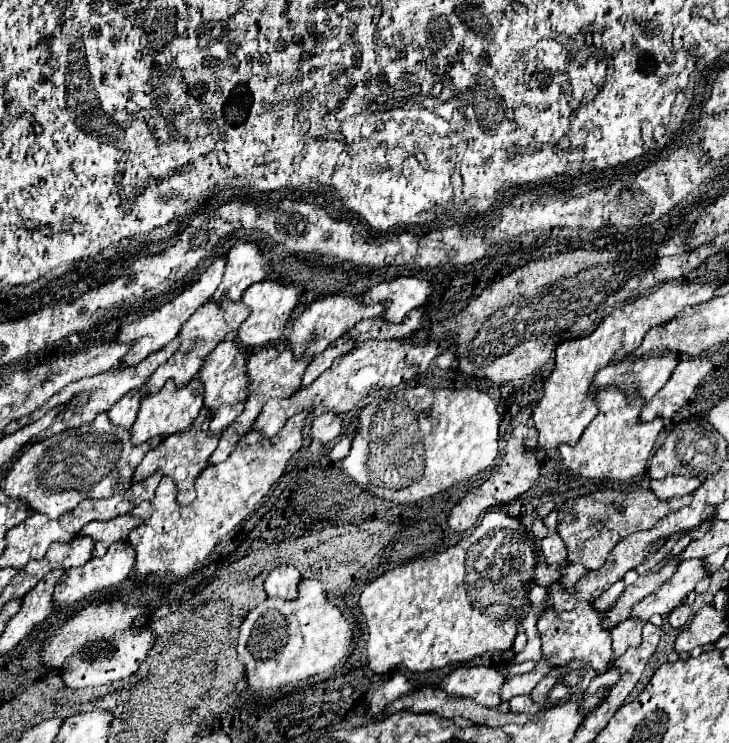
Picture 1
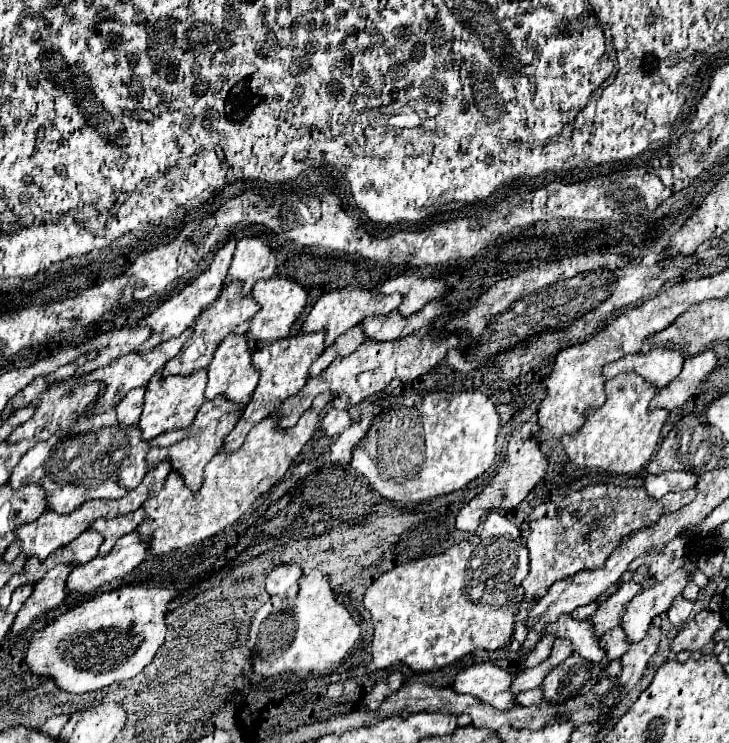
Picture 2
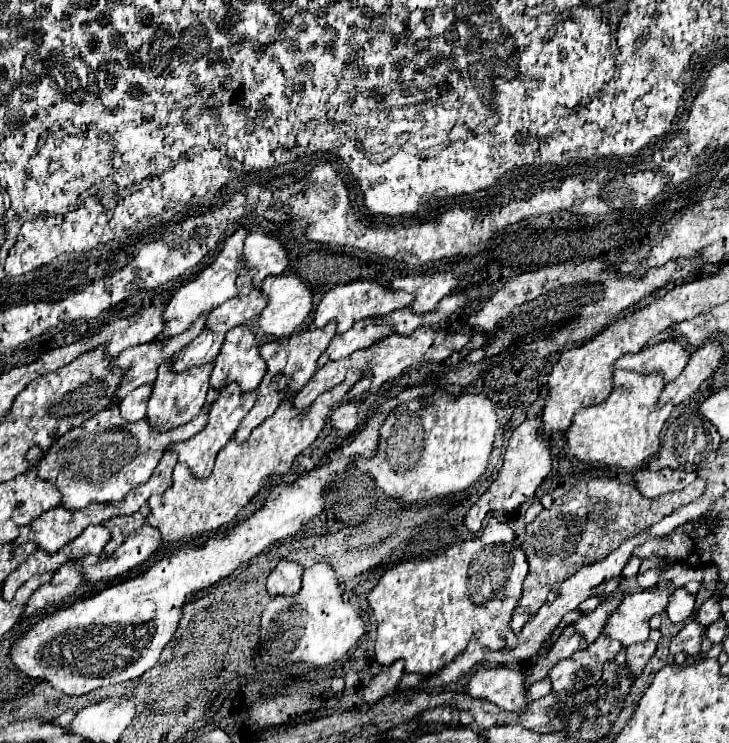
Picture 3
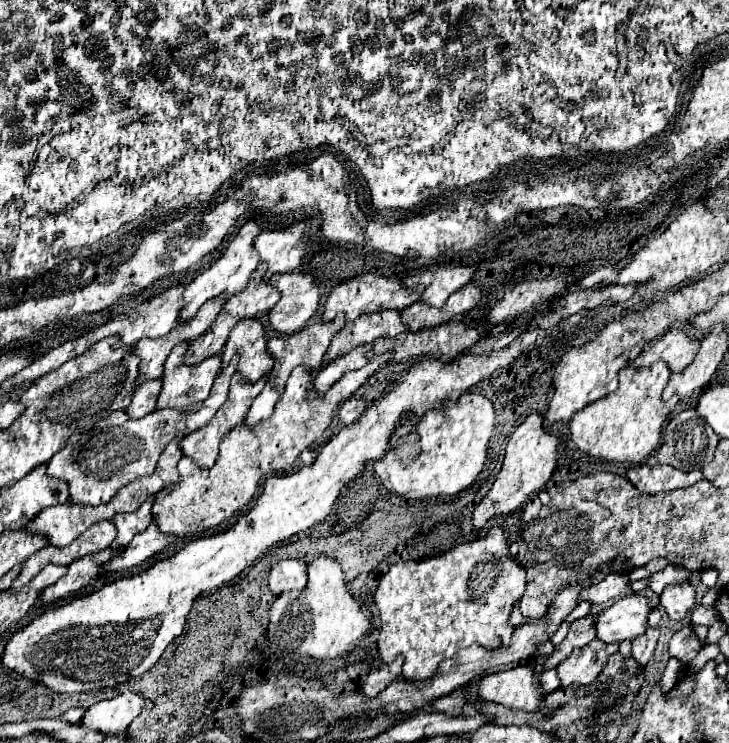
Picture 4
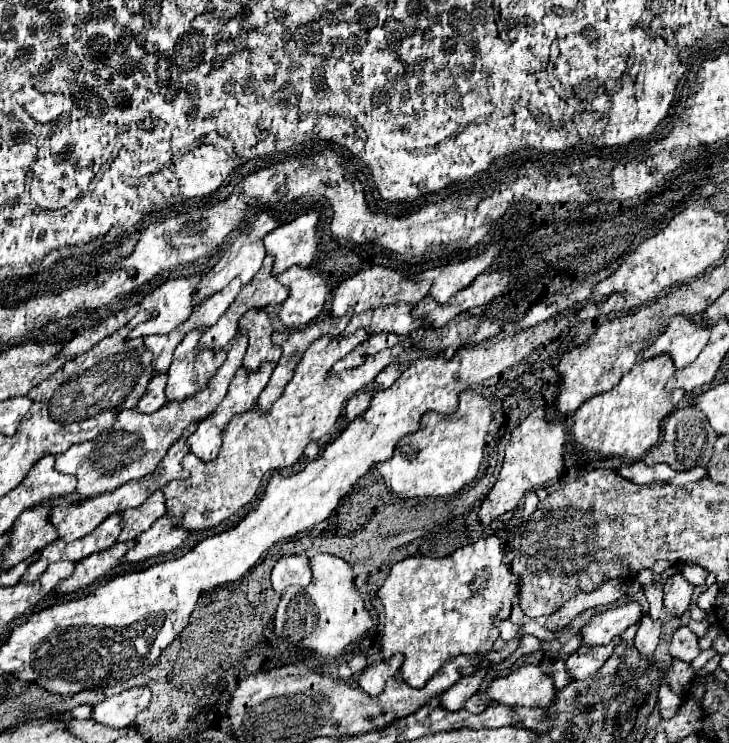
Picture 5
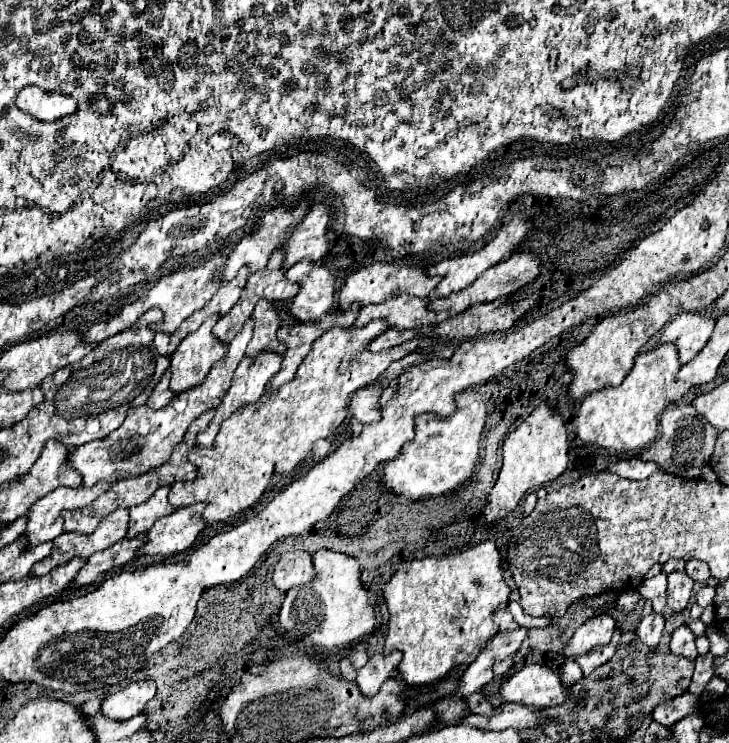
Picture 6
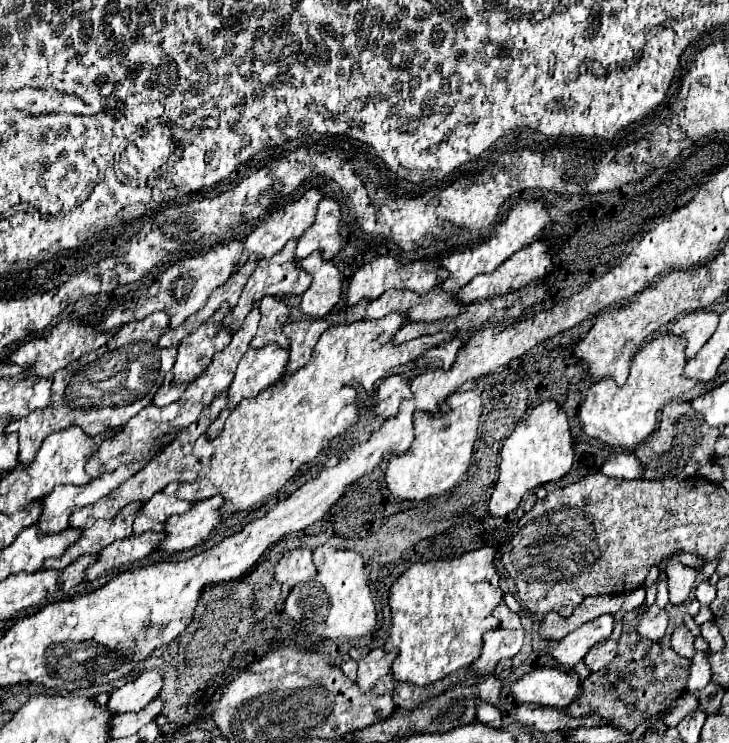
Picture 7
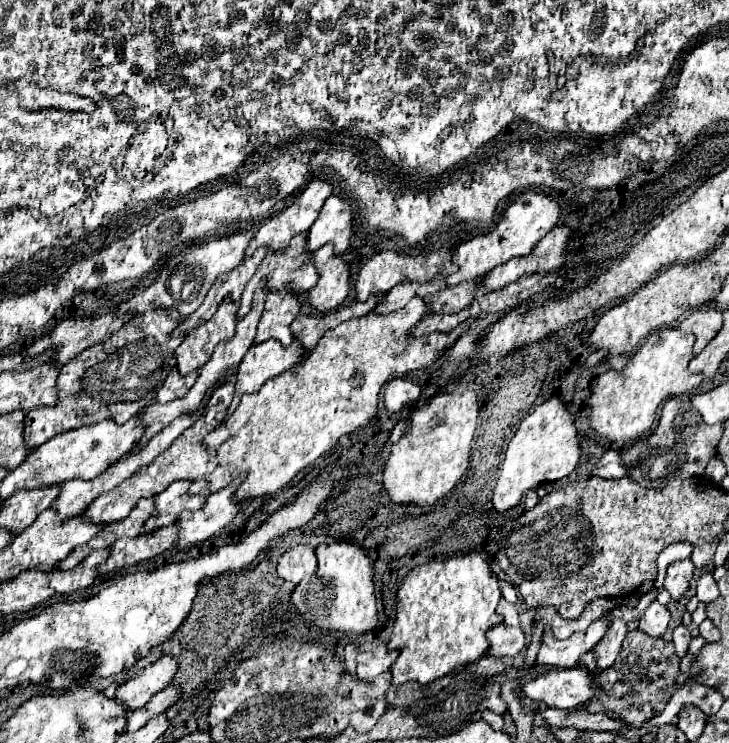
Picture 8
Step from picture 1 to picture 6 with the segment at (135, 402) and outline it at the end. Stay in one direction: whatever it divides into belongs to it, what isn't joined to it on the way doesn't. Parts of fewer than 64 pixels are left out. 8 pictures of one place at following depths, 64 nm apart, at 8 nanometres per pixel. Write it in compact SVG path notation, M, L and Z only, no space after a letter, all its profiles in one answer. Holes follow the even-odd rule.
M164 372L162 380L160 380L158 386L154 388L154 392L150 394L146 406L156 408L156 410L158 410L158 408L164 408L164 406L174 398L174 396L176 396L176 392L170 390L170 372Z

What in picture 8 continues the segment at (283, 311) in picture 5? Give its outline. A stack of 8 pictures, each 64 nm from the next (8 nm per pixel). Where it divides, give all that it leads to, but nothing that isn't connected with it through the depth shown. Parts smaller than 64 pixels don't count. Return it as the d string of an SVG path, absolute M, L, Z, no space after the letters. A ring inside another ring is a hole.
M332 244L314 252L314 264L320 280L310 290L308 300L318 312L336 310L350 294L350 264L334 252Z

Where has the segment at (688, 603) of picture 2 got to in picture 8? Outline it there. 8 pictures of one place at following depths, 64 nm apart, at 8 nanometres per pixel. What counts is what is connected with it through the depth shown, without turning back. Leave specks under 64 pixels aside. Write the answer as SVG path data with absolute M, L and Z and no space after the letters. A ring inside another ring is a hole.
M690 558L680 560L680 562L672 562L668 566L668 576L666 576L664 588L670 592L670 596L674 600L680 600L682 594L688 590L692 574L694 574L694 564Z

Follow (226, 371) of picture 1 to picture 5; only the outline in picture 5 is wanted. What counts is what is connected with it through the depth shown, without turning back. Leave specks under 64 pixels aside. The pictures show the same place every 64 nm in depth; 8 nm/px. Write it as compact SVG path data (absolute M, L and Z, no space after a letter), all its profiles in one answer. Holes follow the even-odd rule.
M252 308L248 314L244 314L244 320L240 320L240 330L248 332L248 350L244 356L244 366L248 370L256 370L258 364L266 360L278 362L282 356L282 348L274 346L272 336L272 320L262 308Z

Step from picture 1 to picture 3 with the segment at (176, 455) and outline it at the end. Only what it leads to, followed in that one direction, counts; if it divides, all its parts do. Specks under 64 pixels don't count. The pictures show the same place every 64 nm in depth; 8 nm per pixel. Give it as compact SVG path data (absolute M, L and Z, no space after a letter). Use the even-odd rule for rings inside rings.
M228 384L222 394L218 396L218 400L214 402L212 410L210 410L210 420L206 424L206 428L202 432L198 432L196 436L192 436L190 440L186 442L178 442L178 444L172 444L168 450L176 450L178 452L178 460L180 462L186 462L190 466L190 470L194 472L196 478L208 478L208 474L212 472L214 468L214 460L220 452L220 448L230 440L232 432L236 432L240 420L248 414L248 410L254 406L256 402L256 390L250 392L250 394L244 394L240 392L240 388L236 384Z

